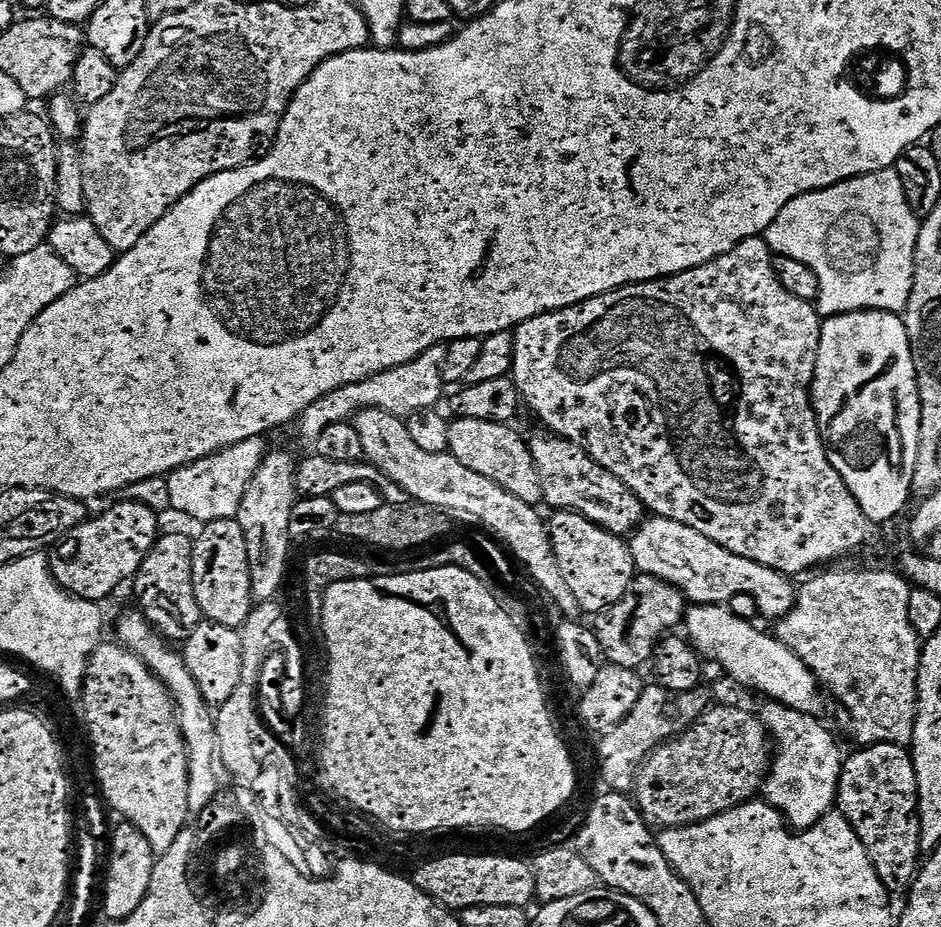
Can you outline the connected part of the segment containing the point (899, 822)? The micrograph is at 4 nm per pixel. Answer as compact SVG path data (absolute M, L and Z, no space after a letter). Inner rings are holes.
M869 744L844 760L835 807L850 822L889 893L907 893L918 875L920 799L912 753L902 744Z

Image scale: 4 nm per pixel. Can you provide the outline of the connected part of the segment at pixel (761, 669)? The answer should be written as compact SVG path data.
M705 602L689 607L682 624L688 627L686 636L696 652L704 658L713 656L728 671L730 679L748 688L757 688L769 701L784 704L807 716L824 718L827 714L829 697L806 662L775 635L768 633L767 636L762 629L755 628L753 621L736 617L728 606Z

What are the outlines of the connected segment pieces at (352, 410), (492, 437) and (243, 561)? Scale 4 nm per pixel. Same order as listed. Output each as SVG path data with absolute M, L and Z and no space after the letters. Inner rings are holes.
M413 362L407 367L391 368L388 372L380 372L368 380L358 384L350 384L346 388L338 388L329 396L324 396L318 402L311 404L298 421L300 432L306 439L327 433L333 424L339 424L355 417L361 408L381 408L387 412L394 412L397 416L407 417L409 412L417 412L423 408L435 408L442 399L440 392L444 388L444 380L438 373L432 372L427 376L420 372L421 365Z
M466 418L451 421L448 429L448 451L454 458L458 458L458 462L462 462L462 466L474 470L474 474L482 474L482 478L490 478L490 482L502 486L502 490L510 490L510 494L522 498L522 502L536 506L543 501L542 483L539 482L529 441L525 438L523 440L515 432L515 427L498 422L482 422L478 418Z
M237 519L215 520L199 529L196 545L191 545L194 598L198 598L205 621L240 630L254 607L251 566L247 558L246 534Z

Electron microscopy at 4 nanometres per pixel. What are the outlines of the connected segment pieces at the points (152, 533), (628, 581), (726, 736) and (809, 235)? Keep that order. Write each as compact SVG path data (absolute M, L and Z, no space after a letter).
M124 500L101 516L93 515L74 526L47 549L48 569L60 588L84 600L104 602L119 584L135 577L150 550L158 543L160 520L152 508Z
M553 511L550 516L550 535L554 554L558 558L558 570L562 570L562 578L578 600L578 606L585 613L595 614L609 608L611 604L616 604L625 596L638 573L636 563L632 557L632 549L621 537L614 533L607 532L602 526L588 521L582 514L572 511Z
M712 706L692 727L648 755L636 777L635 805L645 821L660 824L661 829L701 824L753 799L761 791L769 764L770 744L759 715L744 708Z
M895 167L843 180L817 192L807 192L790 202L774 218L766 239L777 256L798 258L818 278L820 295L818 311L821 317L841 316L847 312L903 313L912 297L912 283L918 271L916 243L920 240L921 217L914 214L904 193L904 180Z

